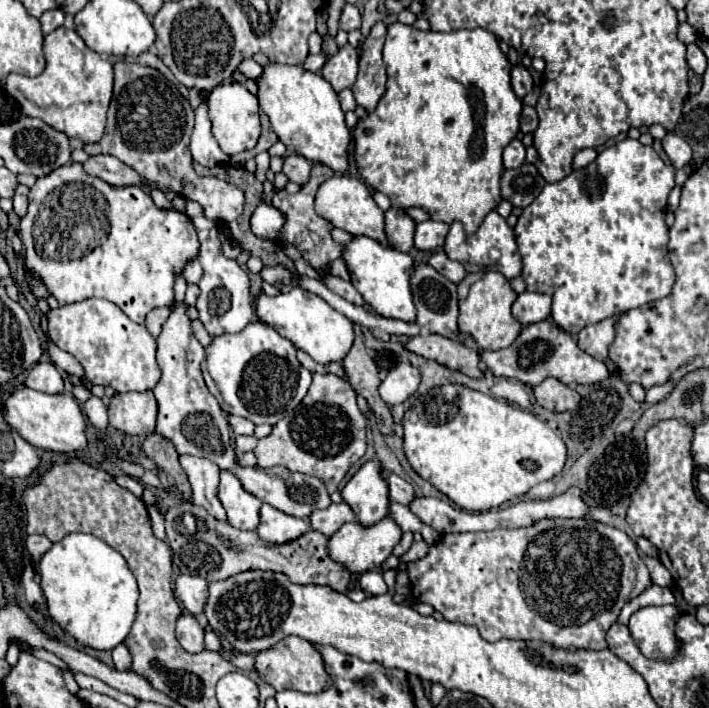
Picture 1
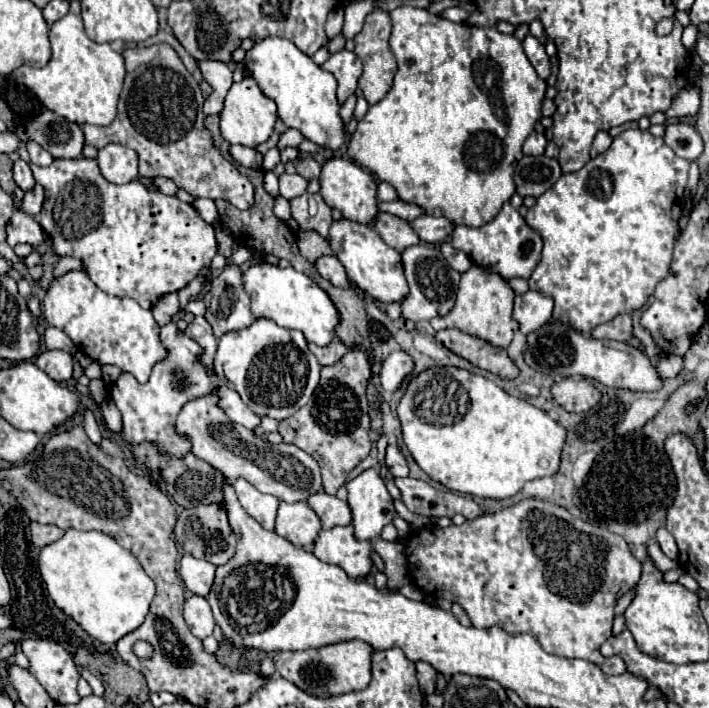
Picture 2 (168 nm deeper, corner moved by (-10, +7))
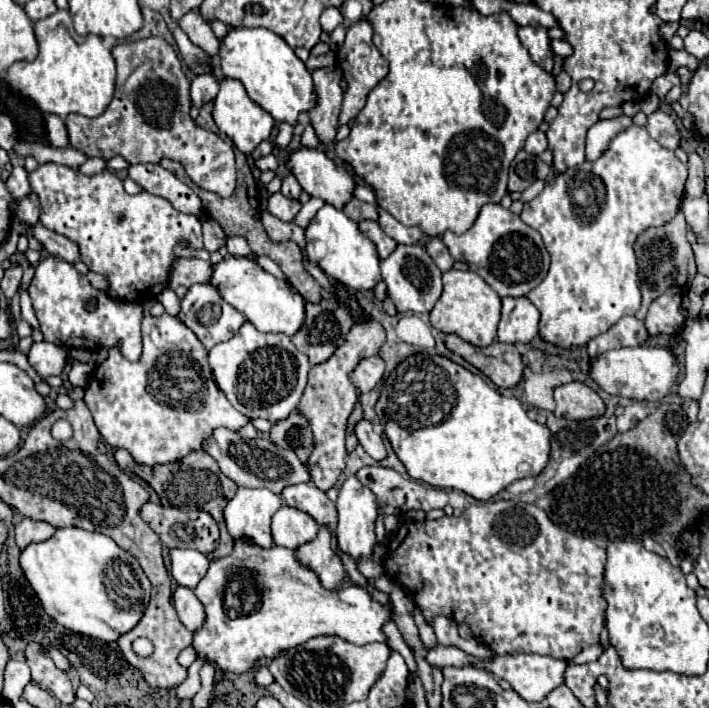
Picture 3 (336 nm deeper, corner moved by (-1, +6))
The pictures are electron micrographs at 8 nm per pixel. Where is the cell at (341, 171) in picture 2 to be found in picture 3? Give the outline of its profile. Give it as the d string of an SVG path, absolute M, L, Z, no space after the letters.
M298 147L290 153L286 167L294 173L300 187L326 203L342 209L354 191L352 175L338 163L334 163L322 149Z

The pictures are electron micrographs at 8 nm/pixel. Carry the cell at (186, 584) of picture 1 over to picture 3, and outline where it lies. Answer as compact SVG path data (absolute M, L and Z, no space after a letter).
M172 549L170 551L170 573L178 585L194 589L194 585L206 575L208 559L196 549Z

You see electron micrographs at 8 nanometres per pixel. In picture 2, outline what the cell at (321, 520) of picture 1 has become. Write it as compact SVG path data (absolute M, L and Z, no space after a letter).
M319 492L315 496L311 496L307 500L307 504L315 510L315 514L319 516L323 530L329 530L333 526L345 526L351 524L353 516L351 516L351 508L347 502L339 500L337 496L329 496L325 492Z

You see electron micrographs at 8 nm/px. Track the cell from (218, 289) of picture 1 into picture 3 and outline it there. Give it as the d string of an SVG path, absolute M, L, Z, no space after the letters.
M192 285L188 287L186 295L180 299L180 313L176 315L180 323L184 323L188 329L194 331L194 335L200 339L200 343L206 349L212 349L214 345L228 341L234 337L234 333L244 325L246 317L238 313L232 305L228 305L218 291L212 285Z

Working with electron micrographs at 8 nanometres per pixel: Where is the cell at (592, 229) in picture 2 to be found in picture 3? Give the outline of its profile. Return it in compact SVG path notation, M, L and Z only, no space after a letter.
M632 125L630 129L618 133L618 137L614 137L614 141L610 143L610 149L602 153L598 161L590 163L590 169L594 169L594 175L598 175L606 187L606 203L600 209L600 213L594 217L594 225L592 223L584 225L576 221L574 207L566 191L564 175L558 175L554 181L546 183L540 195L524 203L520 215L520 219L526 225L530 225L542 235L544 245L552 257L552 265L546 279L542 281L542 285L538 285L538 289L532 289L528 293L528 299L540 311L538 335L542 341L558 345L562 349L584 347L590 339L606 333L624 315L634 315L640 309L634 241L644 229L652 225L662 225L674 217L674 213L680 207L684 195L684 183L686 183L686 165L678 161L674 151L662 147L646 133L644 127L638 125Z

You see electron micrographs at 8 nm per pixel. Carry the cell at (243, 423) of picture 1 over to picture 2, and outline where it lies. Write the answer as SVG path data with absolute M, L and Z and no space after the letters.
M175 322L161 328L161 340L163 340L163 346L167 348L167 360L155 364L147 384L139 384L131 374L123 372L109 390L109 398L115 402L115 406L123 414L123 440L127 440L129 444L151 440L151 442L157 442L171 456L187 454L189 442L175 432L175 416L179 414L179 408L183 408L183 404L191 400L191 396L207 394L211 392L213 386L217 386L219 406L227 412L227 416L233 422L243 424L245 428L251 428L251 430L261 424L261 418L241 400L241 396L235 390L227 388L225 380L221 380L217 374L207 376L203 372L203 366L197 360L199 346L193 340L187 340L187 336L179 334L179 328L175 326Z

